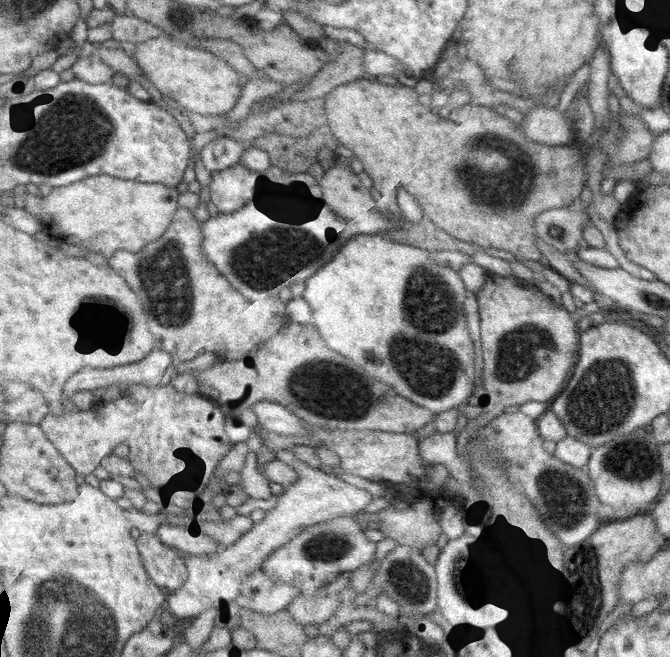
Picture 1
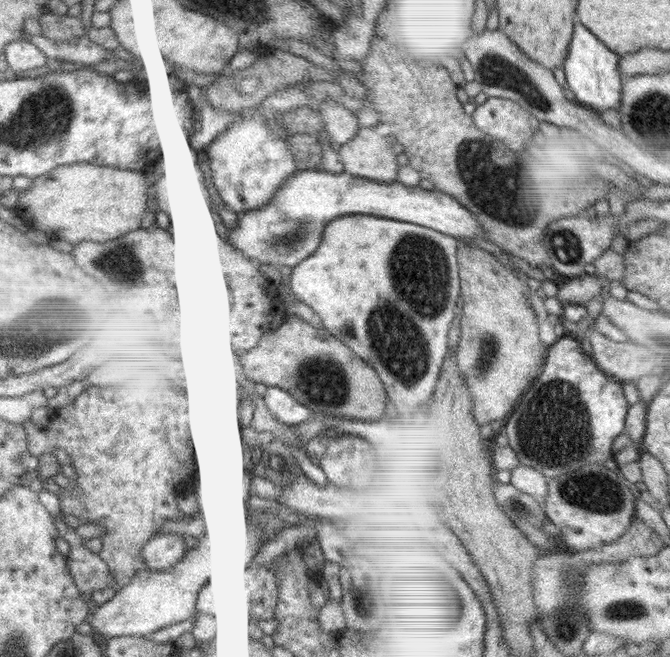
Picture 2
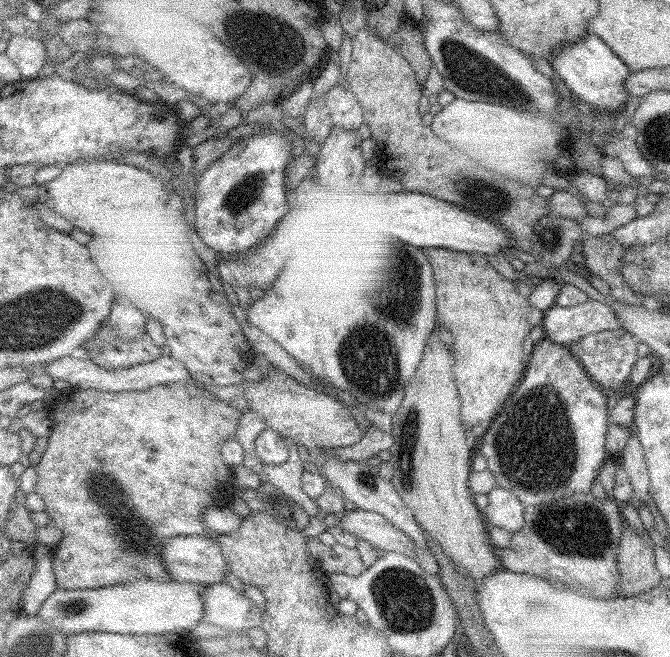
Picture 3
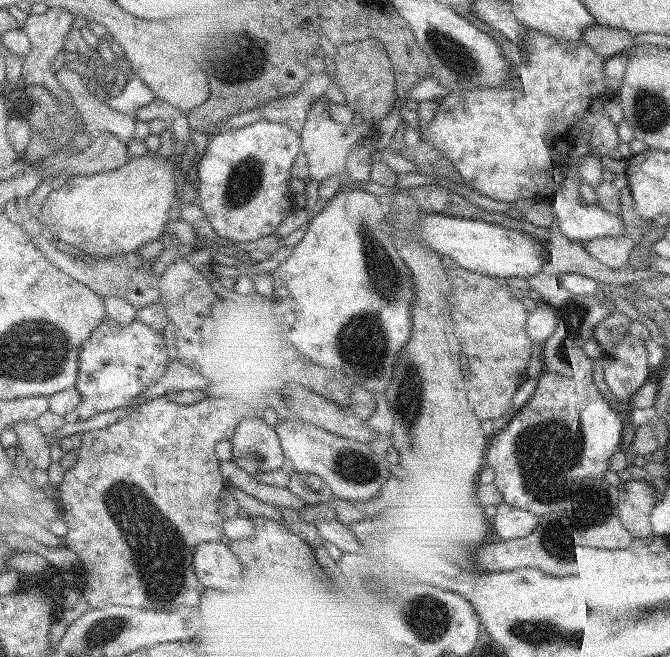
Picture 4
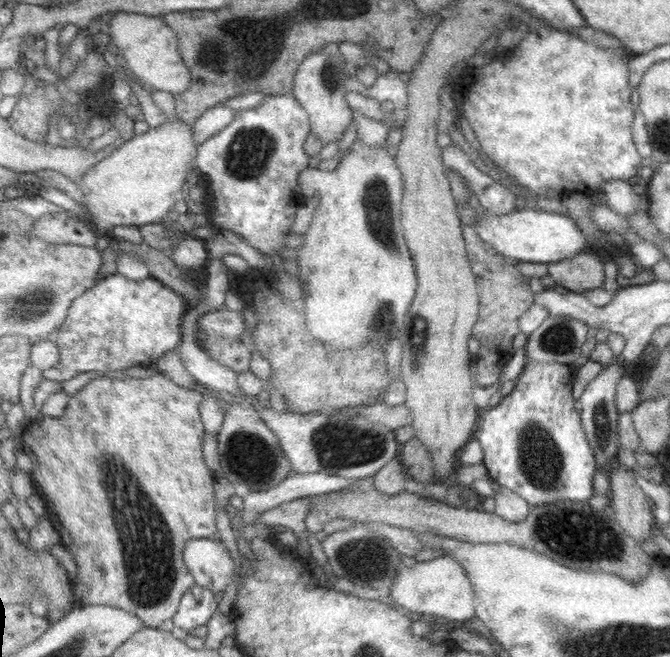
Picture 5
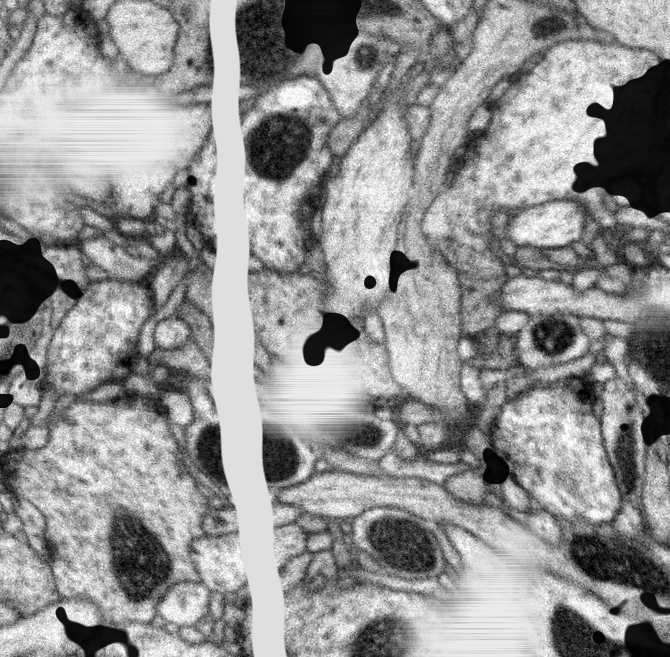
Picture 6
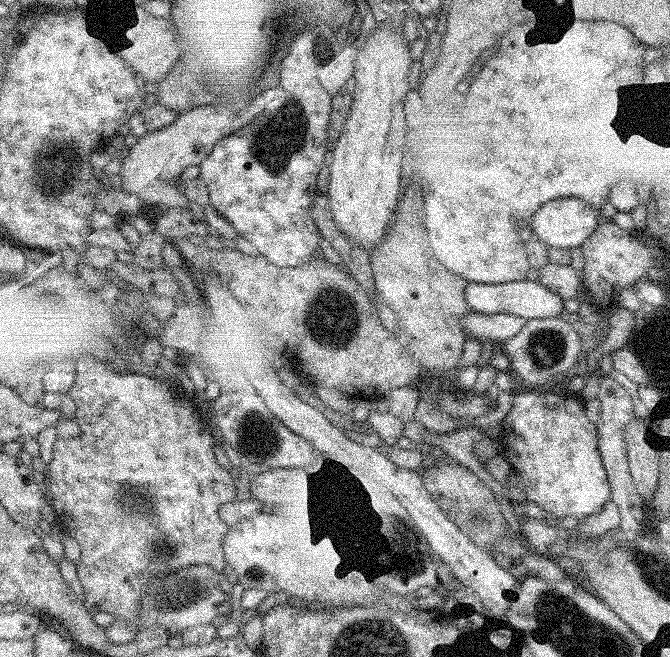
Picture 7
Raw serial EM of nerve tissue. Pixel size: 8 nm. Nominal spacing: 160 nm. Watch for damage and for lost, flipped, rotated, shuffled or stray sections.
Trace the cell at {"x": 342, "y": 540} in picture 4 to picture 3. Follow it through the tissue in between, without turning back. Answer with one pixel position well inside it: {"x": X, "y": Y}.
{"x": 288, "y": 477}

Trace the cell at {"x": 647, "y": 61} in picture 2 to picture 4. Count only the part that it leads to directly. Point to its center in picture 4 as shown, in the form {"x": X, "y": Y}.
{"x": 608, "y": 42}

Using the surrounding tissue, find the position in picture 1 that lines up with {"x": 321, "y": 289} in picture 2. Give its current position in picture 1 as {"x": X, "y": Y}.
{"x": 328, "y": 298}

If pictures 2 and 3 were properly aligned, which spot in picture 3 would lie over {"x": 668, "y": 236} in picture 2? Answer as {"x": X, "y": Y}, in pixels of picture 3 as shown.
{"x": 658, "y": 230}

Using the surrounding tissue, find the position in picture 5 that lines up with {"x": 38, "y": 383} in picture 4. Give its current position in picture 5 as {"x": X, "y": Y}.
{"x": 28, "y": 333}

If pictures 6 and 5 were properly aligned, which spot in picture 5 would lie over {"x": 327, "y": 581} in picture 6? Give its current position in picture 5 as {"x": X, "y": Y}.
{"x": 290, "y": 593}

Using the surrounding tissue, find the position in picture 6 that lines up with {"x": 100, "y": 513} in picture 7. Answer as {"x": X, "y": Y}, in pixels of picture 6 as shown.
{"x": 70, "y": 520}

